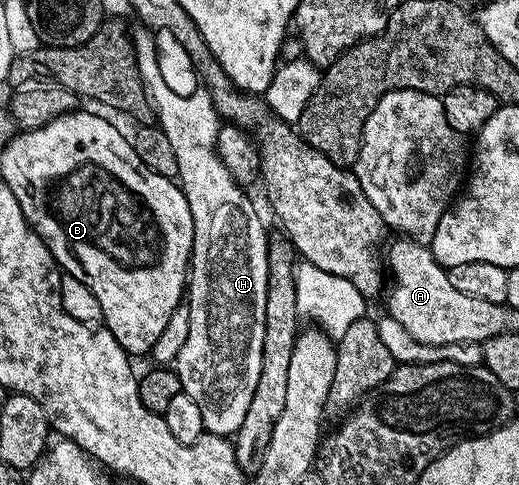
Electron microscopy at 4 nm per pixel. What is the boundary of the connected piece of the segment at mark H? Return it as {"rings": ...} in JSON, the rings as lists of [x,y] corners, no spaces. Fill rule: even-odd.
{"rings":[[[137,25],[137,28],[132,28],[131,31],[131,38],[133,40],[133,52],[135,53],[135,57],[137,58],[137,68],[139,69],[139,73],[141,74],[141,79],[145,82],[145,89],[148,95],[148,98],[151,100],[154,108],[155,108],[155,119],[156,122],[159,124],[160,128],[165,131],[169,142],[173,149],[175,149],[175,158],[178,162],[178,173],[176,178],[179,180],[179,186],[183,194],[187,197],[187,205],[191,205],[191,213],[193,214],[193,228],[195,229],[195,237],[193,238],[193,258],[191,260],[191,266],[189,268],[189,282],[187,284],[187,306],[189,308],[189,320],[191,321],[191,329],[187,329],[187,341],[183,345],[183,349],[179,349],[179,357],[177,358],[175,364],[175,370],[177,376],[179,377],[179,381],[181,382],[181,389],[183,394],[187,397],[191,397],[191,401],[195,401],[195,405],[199,405],[199,413],[203,417],[203,425],[205,426],[206,432],[211,435],[224,435],[226,437],[233,437],[236,436],[237,430],[239,429],[239,425],[243,425],[243,417],[247,417],[247,409],[251,406],[251,396],[255,394],[255,385],[259,385],[259,369],[263,369],[263,329],[265,328],[265,314],[267,313],[267,289],[269,288],[269,244],[271,242],[270,236],[265,236],[265,227],[261,224],[261,219],[263,219],[262,212],[256,211],[254,206],[251,205],[251,201],[248,199],[246,195],[246,188],[241,186],[241,184],[237,183],[236,180],[233,179],[233,175],[231,171],[229,171],[223,161],[220,159],[220,155],[217,152],[217,133],[219,128],[219,116],[217,114],[217,110],[215,109],[215,105],[213,104],[213,99],[209,96],[208,90],[200,89],[201,91],[197,91],[194,95],[176,95],[175,92],[169,88],[169,83],[165,80],[165,75],[161,72],[161,63],[157,60],[157,43],[155,40],[154,32],[150,31],[148,27],[144,25]]]}

